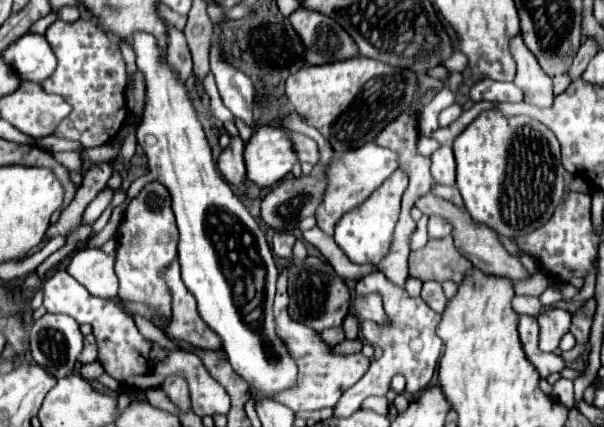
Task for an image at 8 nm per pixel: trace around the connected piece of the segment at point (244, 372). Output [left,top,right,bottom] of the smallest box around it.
[83,31,297,393]

